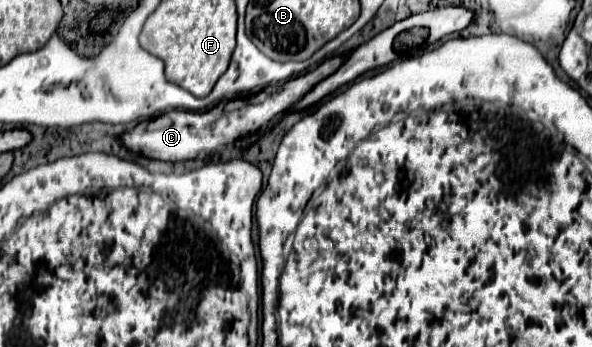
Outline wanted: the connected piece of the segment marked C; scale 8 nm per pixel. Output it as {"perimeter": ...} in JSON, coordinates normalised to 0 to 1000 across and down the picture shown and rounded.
{"perimeter":[[[588,159],[554,164],[534,199],[517,205],[514,216],[507,216],[500,228],[490,228],[483,239],[470,239],[470,245],[449,251],[446,262],[439,262],[436,274],[426,280],[426,297],[416,297],[405,314],[382,320],[382,291],[375,291],[375,297],[368,297],[365,308],[358,308],[358,314],[351,314],[345,326],[291,320],[291,326],[277,326],[274,337],[267,337],[260,349],[240,349],[240,354],[233,354],[226,372],[203,383],[199,401],[203,401],[203,412],[216,435],[236,441],[236,447],[243,447],[250,458],[270,458],[270,464],[331,458],[334,441],[341,441],[341,435],[345,441],[358,441],[358,435],[365,435],[372,424],[392,418],[405,395],[416,395],[422,383],[432,383],[443,366],[449,366],[456,349],[476,337],[497,303],[497,291],[510,285],[534,239],[541,239],[544,228],[551,228],[554,216],[561,216],[584,170],[588,170]]]}

